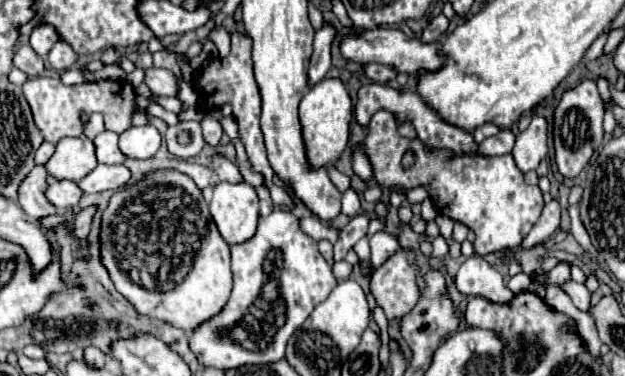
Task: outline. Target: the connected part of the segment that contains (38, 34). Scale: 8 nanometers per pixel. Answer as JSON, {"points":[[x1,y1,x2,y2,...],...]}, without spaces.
{"points":[[42,23,40,27,36,27,30,35,30,47,40,55,40,57,46,57,52,49,52,45,58,41,58,33,54,31,52,25,46,25]]}

